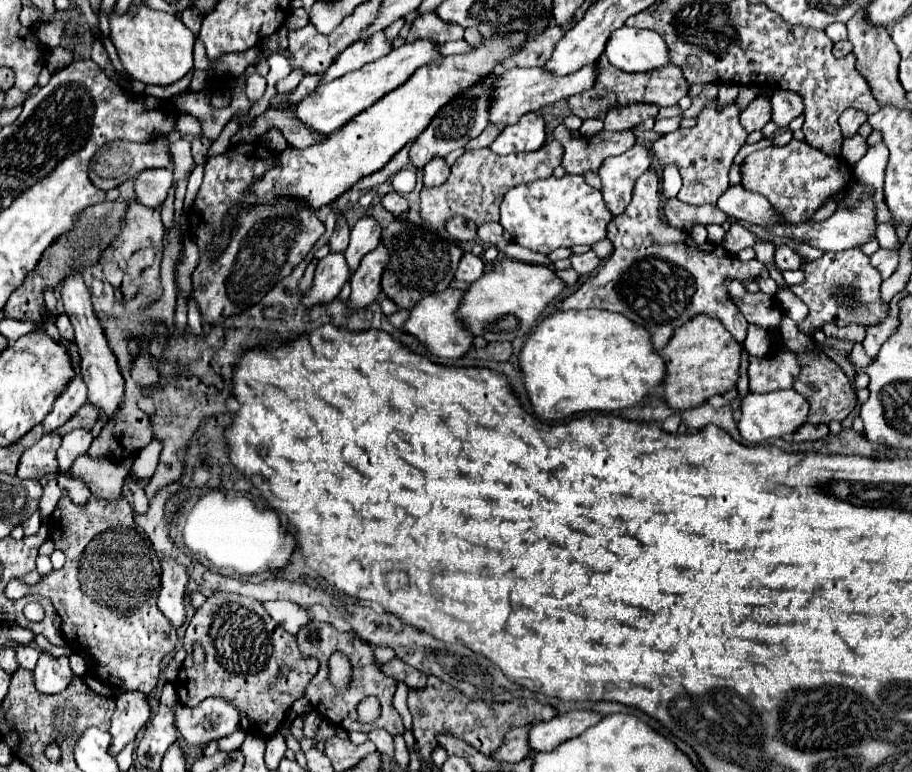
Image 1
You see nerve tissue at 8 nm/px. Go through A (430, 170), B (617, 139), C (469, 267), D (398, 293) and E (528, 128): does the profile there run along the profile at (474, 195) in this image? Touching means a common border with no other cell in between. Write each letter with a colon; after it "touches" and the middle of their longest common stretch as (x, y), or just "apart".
A: touches (443, 182)
B: touches (562, 148)
C: apart
D: touches (432, 229)
E: touches (515, 152)

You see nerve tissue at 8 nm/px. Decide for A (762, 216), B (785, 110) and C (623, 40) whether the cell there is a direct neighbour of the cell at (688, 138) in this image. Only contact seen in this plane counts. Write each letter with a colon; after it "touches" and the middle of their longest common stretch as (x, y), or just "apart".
A: touches (721, 194)
B: apart
C: apart

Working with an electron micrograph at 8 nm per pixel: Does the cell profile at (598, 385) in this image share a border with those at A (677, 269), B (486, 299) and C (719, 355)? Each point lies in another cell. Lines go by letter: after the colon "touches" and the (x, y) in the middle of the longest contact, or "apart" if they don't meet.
A: touches (621, 315)
B: touches (534, 329)
C: touches (664, 365)

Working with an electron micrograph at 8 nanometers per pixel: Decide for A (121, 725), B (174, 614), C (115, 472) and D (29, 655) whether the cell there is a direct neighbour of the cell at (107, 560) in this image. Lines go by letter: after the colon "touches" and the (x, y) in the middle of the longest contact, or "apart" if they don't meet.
A: touches (139, 690)
B: touches (156, 595)
C: touches (106, 500)
D: apart

